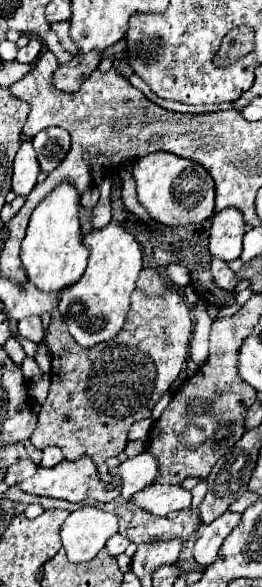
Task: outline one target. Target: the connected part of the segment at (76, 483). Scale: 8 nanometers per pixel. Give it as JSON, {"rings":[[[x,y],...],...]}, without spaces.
{"rings":[[[81,457],[77,461],[61,461],[59,465],[51,467],[51,469],[43,469],[39,467],[37,473],[21,483],[17,483],[17,487],[25,493],[33,493],[33,495],[41,495],[41,497],[55,497],[55,499],[65,499],[71,503],[81,503],[83,499],[95,499],[95,501],[111,501],[119,495],[119,489],[113,491],[105,491],[105,483],[101,483],[97,467],[93,465],[93,461],[89,457]]]}

